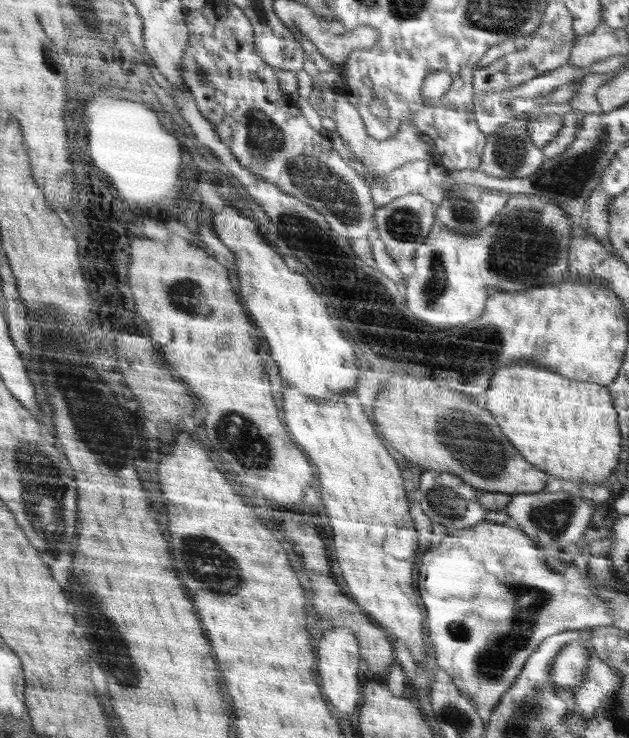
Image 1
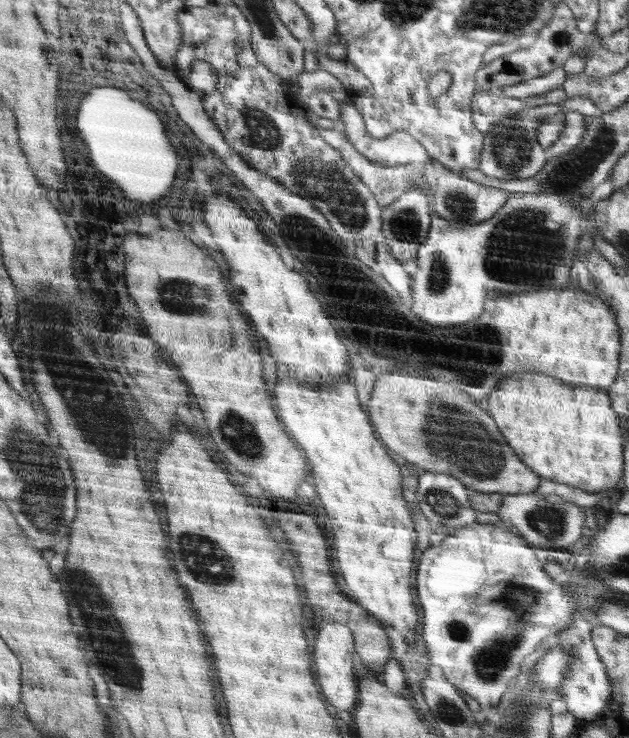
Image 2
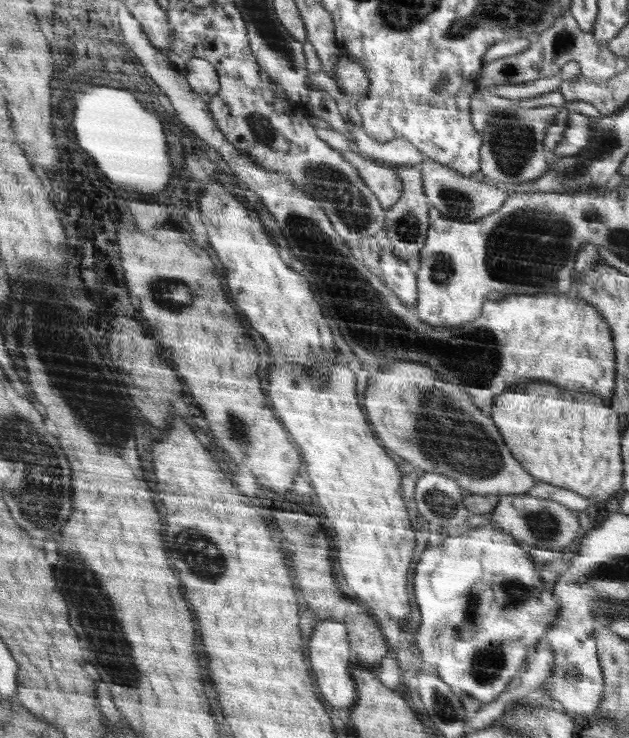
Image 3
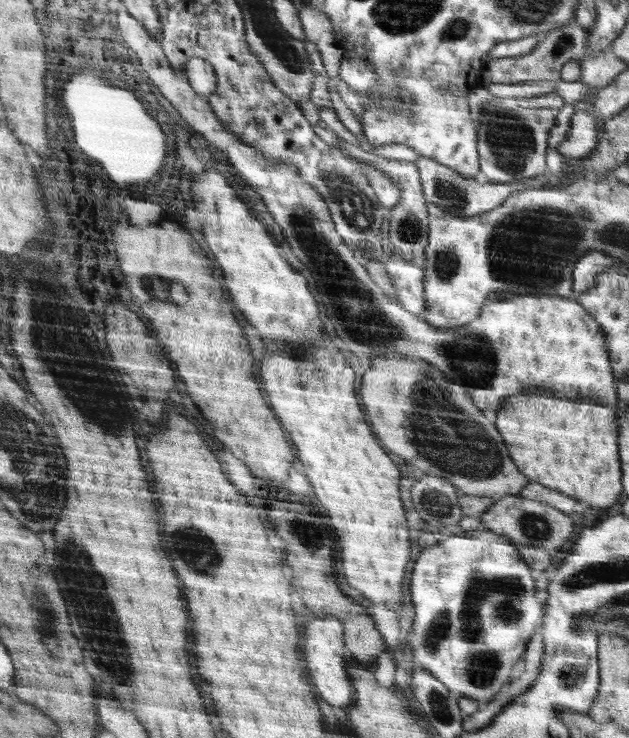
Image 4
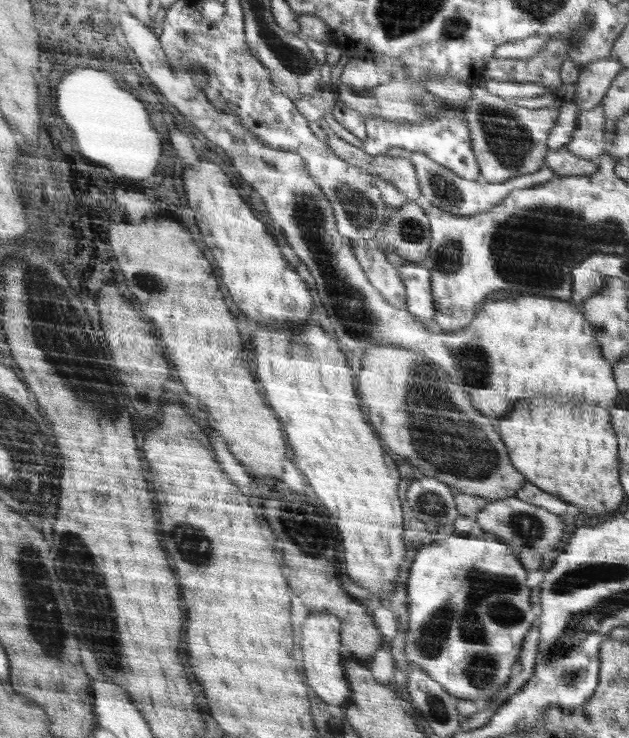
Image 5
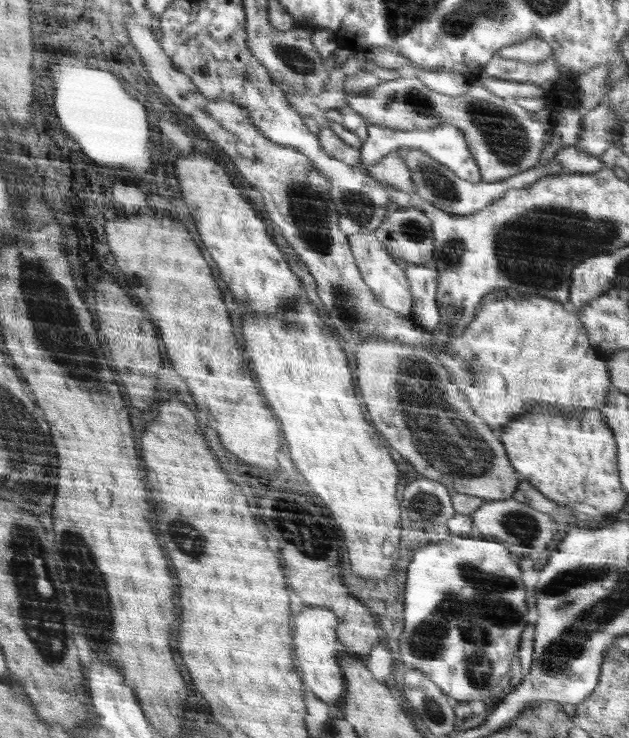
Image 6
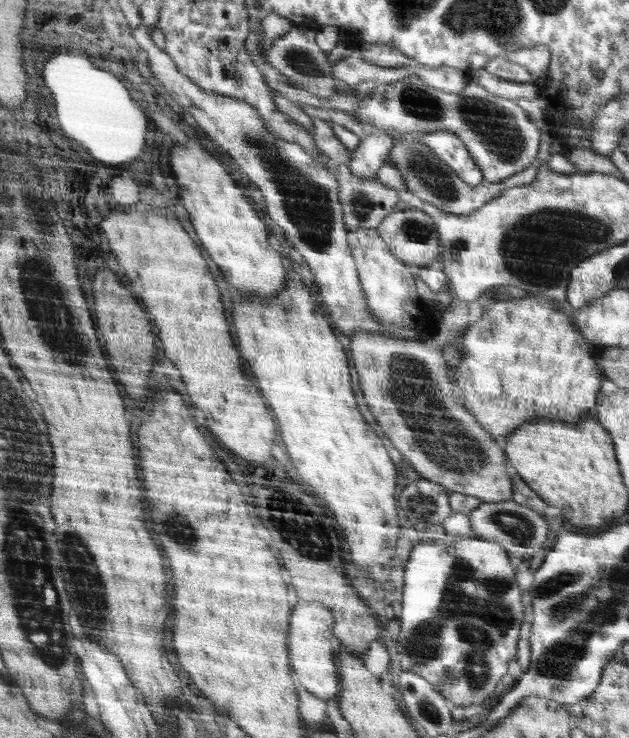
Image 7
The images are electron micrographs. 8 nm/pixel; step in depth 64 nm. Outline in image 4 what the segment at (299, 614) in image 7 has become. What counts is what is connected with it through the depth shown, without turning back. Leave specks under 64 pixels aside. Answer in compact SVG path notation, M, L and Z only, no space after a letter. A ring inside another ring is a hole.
M326 616L320 620L314 620L306 628L306 664L310 668L310 674L314 676L314 684L318 686L318 694L322 700L326 700L332 706L346 706L354 700L354 686L352 678L346 674L346 648L344 648L345 628L343 621L334 616Z

